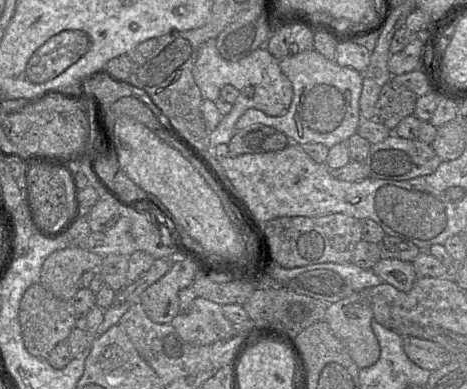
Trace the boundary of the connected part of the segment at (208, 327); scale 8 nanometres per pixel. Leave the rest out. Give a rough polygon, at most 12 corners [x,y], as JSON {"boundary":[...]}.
{"boundary":[[196,297],[172,321],[194,346],[225,338],[233,325],[221,305]]}

